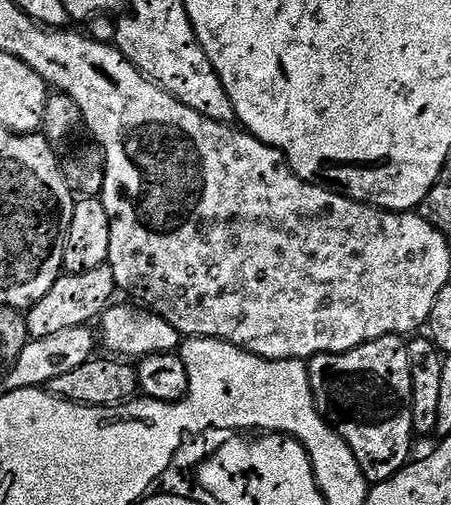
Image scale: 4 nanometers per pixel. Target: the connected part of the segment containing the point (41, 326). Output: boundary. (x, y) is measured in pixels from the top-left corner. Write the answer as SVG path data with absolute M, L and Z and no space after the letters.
M108 265L91 269L87 273L62 274L61 278L55 281L55 285L51 285L46 295L28 308L25 320L30 340L54 336L63 329L75 329L92 324L106 307L114 302L113 294L118 294L118 291L113 271Z

